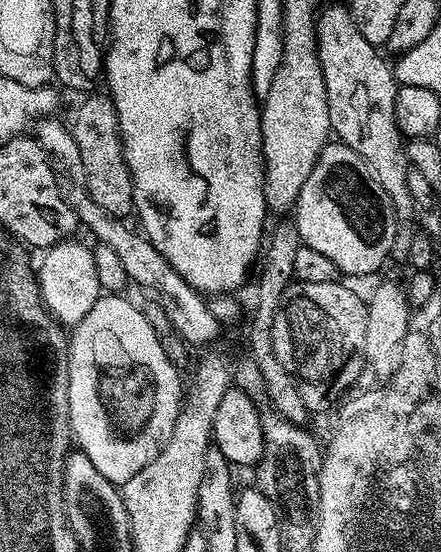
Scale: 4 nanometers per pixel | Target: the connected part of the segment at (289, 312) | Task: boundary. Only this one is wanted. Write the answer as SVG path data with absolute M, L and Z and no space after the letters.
M293 280L282 292L273 324L274 355L296 381L307 410L328 410L333 405L332 410L349 393L347 390L360 382L360 372L364 369L367 315L365 299L360 299L340 280Z

